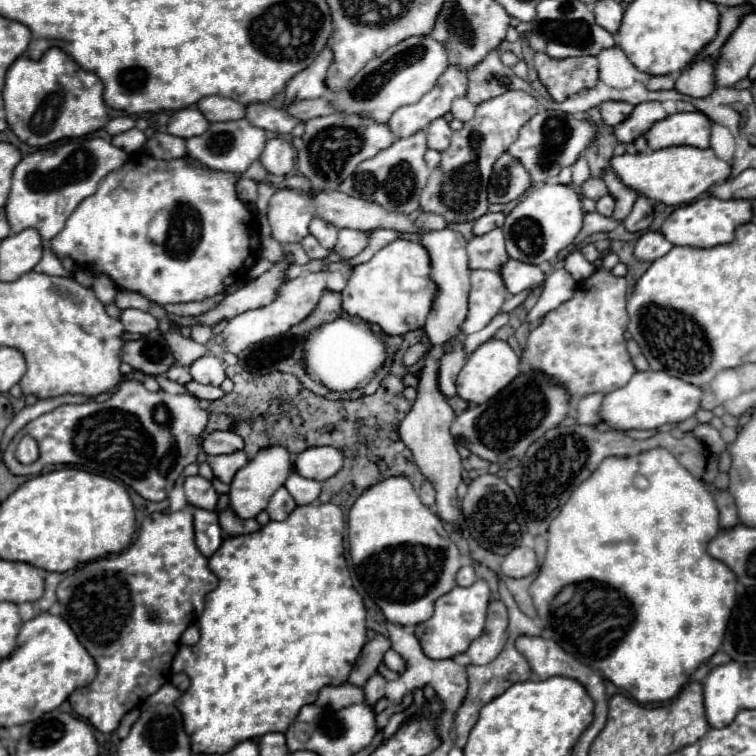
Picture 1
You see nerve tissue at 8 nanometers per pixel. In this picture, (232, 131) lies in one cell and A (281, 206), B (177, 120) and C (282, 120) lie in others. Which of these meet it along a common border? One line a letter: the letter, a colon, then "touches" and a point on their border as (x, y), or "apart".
A: apart
B: touches (199, 134)
C: touches (256, 125)

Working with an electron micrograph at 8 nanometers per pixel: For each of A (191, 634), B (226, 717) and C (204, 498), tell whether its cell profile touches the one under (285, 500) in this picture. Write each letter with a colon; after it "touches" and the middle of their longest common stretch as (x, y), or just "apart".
A: apart
B: touches (286, 517)
C: apart

